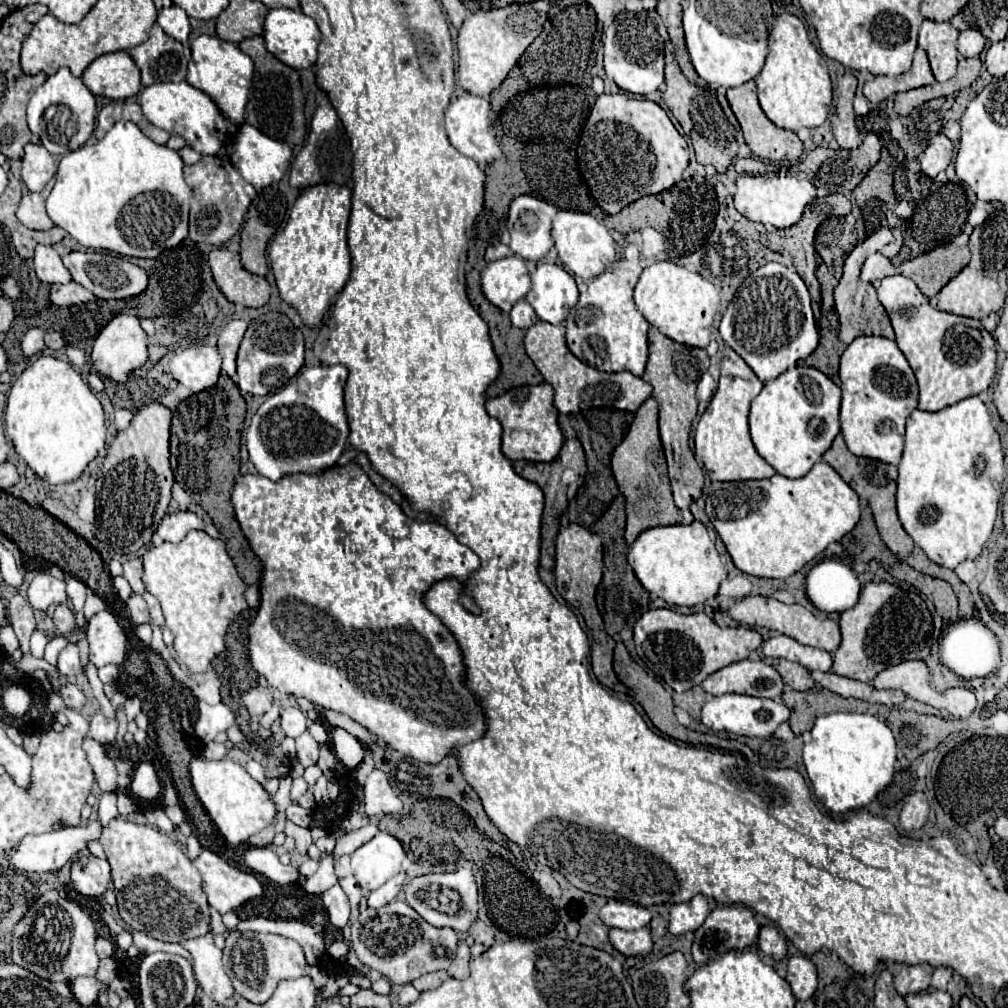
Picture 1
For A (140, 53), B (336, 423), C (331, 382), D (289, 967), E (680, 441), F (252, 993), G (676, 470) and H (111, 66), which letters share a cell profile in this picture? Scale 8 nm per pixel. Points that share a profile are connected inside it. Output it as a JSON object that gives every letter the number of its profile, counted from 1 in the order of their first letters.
{"A":1,"B":2,"C":2,"D":3,"E":4,"F":3,"G":4,"H":5}

